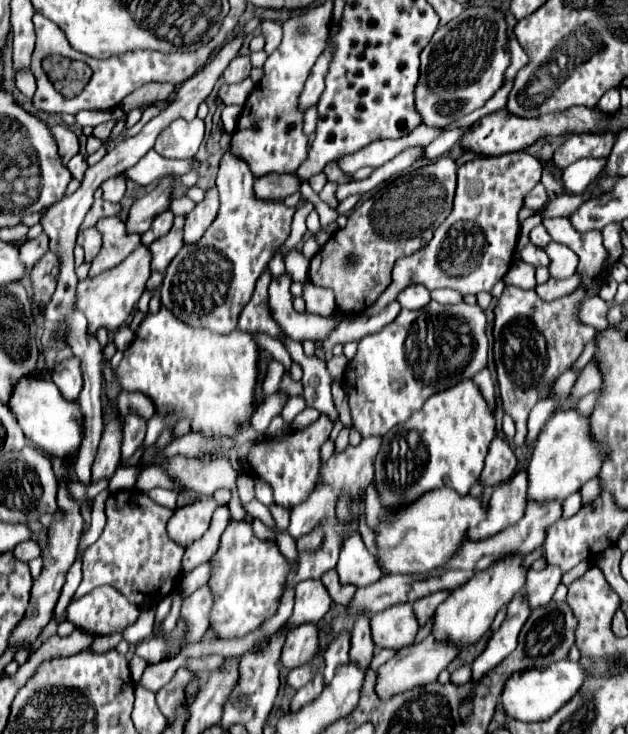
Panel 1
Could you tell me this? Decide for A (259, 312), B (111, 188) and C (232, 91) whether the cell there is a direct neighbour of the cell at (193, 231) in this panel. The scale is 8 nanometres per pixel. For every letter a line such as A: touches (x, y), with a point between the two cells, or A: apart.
A: apart
B: apart
C: apart

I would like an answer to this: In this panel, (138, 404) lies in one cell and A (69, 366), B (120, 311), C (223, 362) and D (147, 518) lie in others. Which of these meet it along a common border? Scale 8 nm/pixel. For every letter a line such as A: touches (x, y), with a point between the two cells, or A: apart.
A: apart
B: apart
C: touches (144, 394)
D: apart

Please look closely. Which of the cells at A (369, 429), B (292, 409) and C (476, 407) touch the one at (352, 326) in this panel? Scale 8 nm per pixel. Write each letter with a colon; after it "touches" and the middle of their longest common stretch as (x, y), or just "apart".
A: touches (382, 327)
B: apart
C: apart

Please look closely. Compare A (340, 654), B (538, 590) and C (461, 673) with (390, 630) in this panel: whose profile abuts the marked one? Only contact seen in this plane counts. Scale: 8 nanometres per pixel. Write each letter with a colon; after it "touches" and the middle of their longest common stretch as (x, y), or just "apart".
A: apart
B: apart
C: apart

